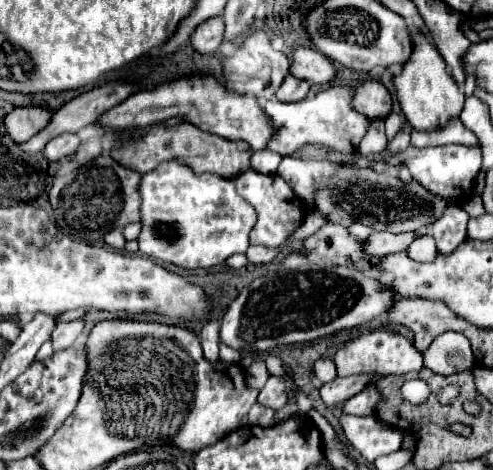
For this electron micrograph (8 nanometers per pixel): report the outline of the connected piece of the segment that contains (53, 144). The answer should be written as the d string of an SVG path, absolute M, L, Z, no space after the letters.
M61 134L59 138L53 138L45 146L45 156L51 162L61 162L63 158L69 158L71 154L77 152L81 140L77 134Z

